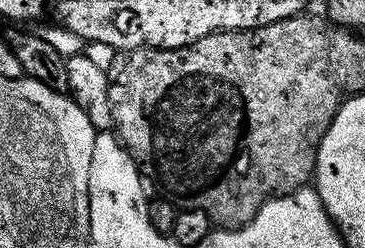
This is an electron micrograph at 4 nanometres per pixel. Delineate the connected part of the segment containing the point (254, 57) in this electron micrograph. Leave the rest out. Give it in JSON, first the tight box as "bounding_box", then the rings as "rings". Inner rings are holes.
{"bounding_box":[108,16,342,229],"rings":[[[308,16],[287,17],[278,23],[270,23],[257,29],[225,29],[223,33],[211,33],[200,37],[193,45],[183,45],[181,49],[145,47],[117,52],[116,58],[108,68],[108,90],[115,136],[124,150],[131,155],[132,162],[141,174],[149,182],[152,180],[154,184],[161,185],[165,189],[163,192],[177,206],[186,211],[203,213],[213,226],[239,229],[241,225],[254,219],[254,215],[265,201],[270,201],[273,197],[284,197],[296,189],[305,188],[313,180],[320,140],[326,135],[334,115],[340,109],[342,93],[336,88],[336,80],[328,63],[330,31],[328,27],[324,27],[325,18]]]}

